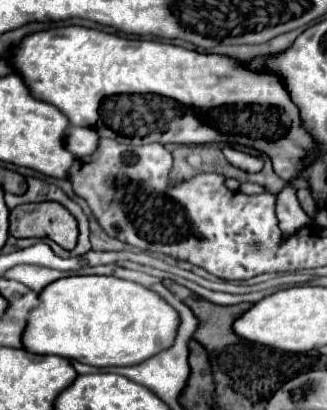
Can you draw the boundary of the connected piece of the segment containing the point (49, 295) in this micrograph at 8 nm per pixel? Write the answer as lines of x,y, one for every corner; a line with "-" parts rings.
67,276
47,284
39,292
39,304
27,318
21,342
25,350
35,354
57,354
89,366
109,368
143,362
157,354
157,350
165,350
165,346
173,342
173,334
177,334
177,312
169,304
161,302
153,290
115,276

